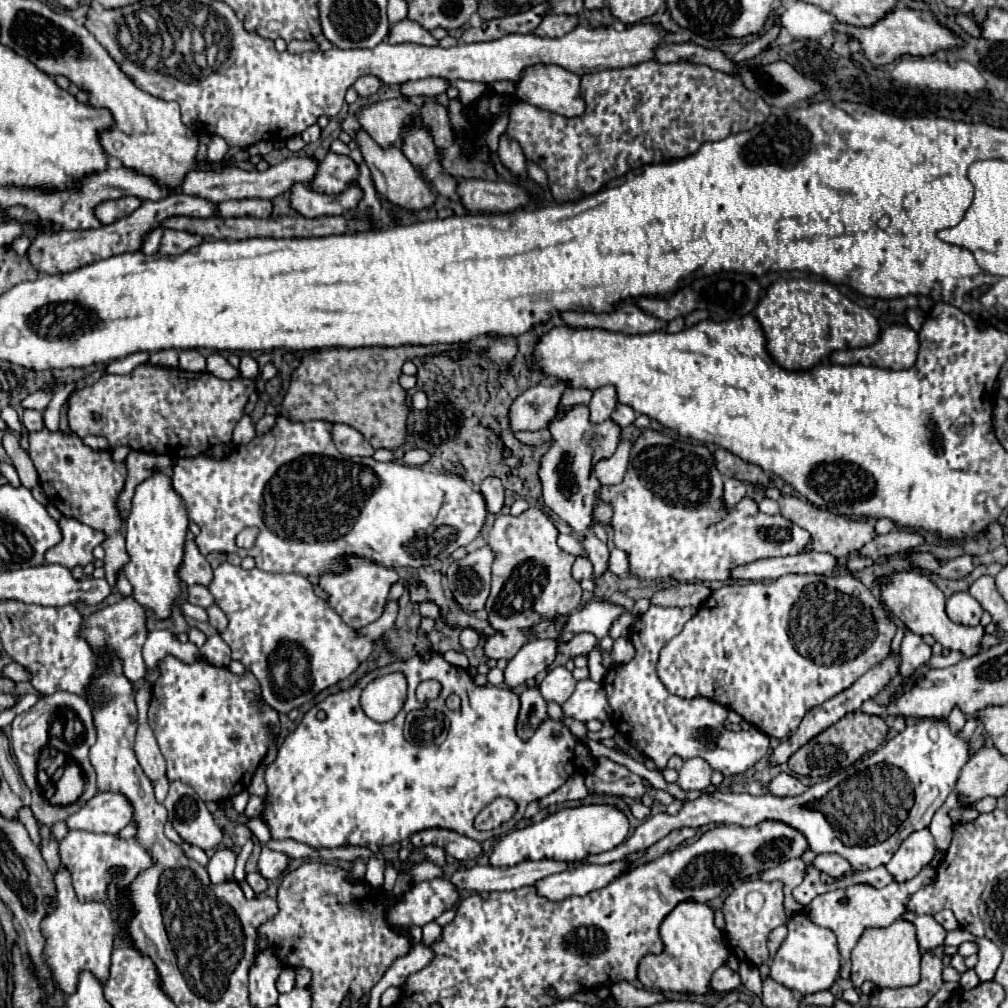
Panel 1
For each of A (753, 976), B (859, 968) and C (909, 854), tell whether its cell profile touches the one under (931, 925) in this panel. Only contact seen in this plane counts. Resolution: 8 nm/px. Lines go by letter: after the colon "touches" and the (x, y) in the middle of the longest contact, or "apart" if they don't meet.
A: apart
B: touches (915, 932)
C: apart

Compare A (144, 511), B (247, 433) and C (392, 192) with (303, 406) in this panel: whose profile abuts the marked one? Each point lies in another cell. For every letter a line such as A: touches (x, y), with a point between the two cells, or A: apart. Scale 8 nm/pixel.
A: apart
B: apart
C: apart

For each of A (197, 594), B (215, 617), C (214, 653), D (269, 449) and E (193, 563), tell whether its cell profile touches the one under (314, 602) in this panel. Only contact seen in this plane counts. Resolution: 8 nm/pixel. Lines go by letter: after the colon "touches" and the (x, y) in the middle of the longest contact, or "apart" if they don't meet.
A: touches (210, 593)
B: touches (225, 616)
C: touches (227, 644)
D: touches (280, 572)
E: touches (212, 578)

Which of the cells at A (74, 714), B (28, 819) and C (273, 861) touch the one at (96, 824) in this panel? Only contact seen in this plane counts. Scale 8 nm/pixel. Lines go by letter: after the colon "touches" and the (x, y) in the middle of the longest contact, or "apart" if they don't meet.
A: touches (81, 806)
B: apart
C: apart

